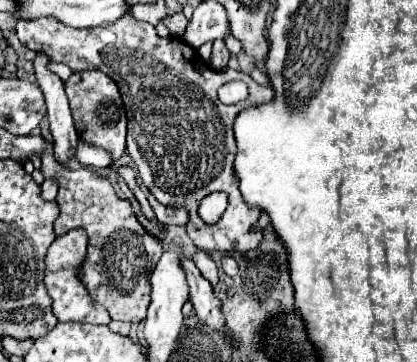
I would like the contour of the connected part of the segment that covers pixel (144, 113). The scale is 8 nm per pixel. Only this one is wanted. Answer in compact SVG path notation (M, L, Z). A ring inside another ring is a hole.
M132 16L98 28L70 28L60 20L20 20L16 24L16 34L24 46L42 50L52 62L62 62L74 72L98 68L118 82L128 116L128 154L132 156L144 186L158 202L188 212L190 220L186 232L198 248L218 250L222 254L246 254L264 240L262 230L252 230L261 210L248 206L238 188L238 176L234 172L238 148L232 126L242 110L274 100L268 86L256 84L240 70L218 74L206 66L198 52L184 40L174 36L160 38L152 24L136 22ZM232 80L246 82L250 96L240 104L224 106L218 100L218 88ZM216 190L228 194L228 208L214 226L200 226L202 218L196 212L198 202Z

